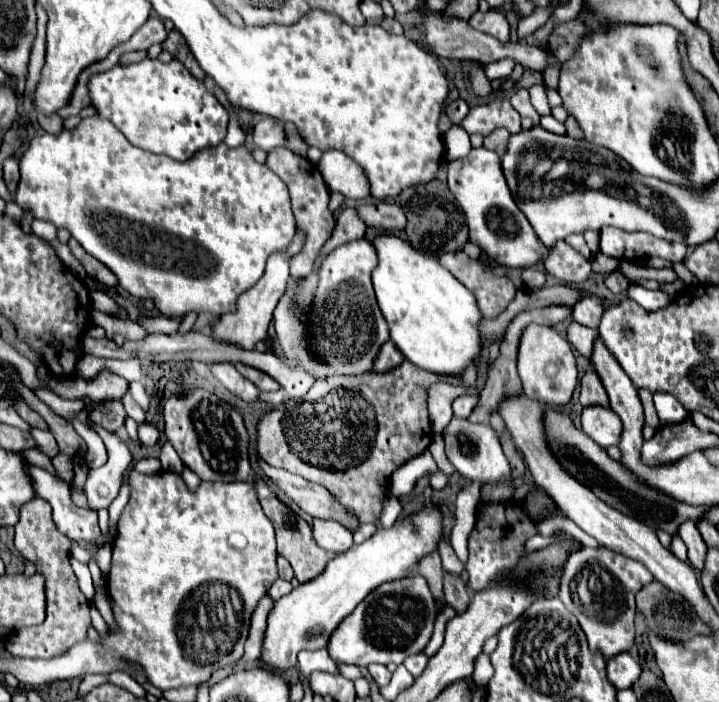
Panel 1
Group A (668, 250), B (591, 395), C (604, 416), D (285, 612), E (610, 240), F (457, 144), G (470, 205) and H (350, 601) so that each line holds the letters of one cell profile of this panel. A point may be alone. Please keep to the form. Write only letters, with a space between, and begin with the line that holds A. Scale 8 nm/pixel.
A E
B
C
D H
F
G

